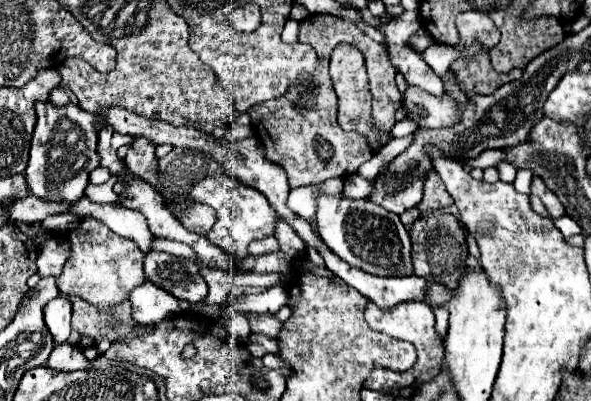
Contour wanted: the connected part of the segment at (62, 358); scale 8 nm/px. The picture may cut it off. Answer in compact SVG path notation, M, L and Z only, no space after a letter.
M62 343L58 347L54 347L48 363L50 369L62 369L62 371L72 371L72 369L88 369L90 361L84 357L84 353L80 349L76 349L74 345Z

